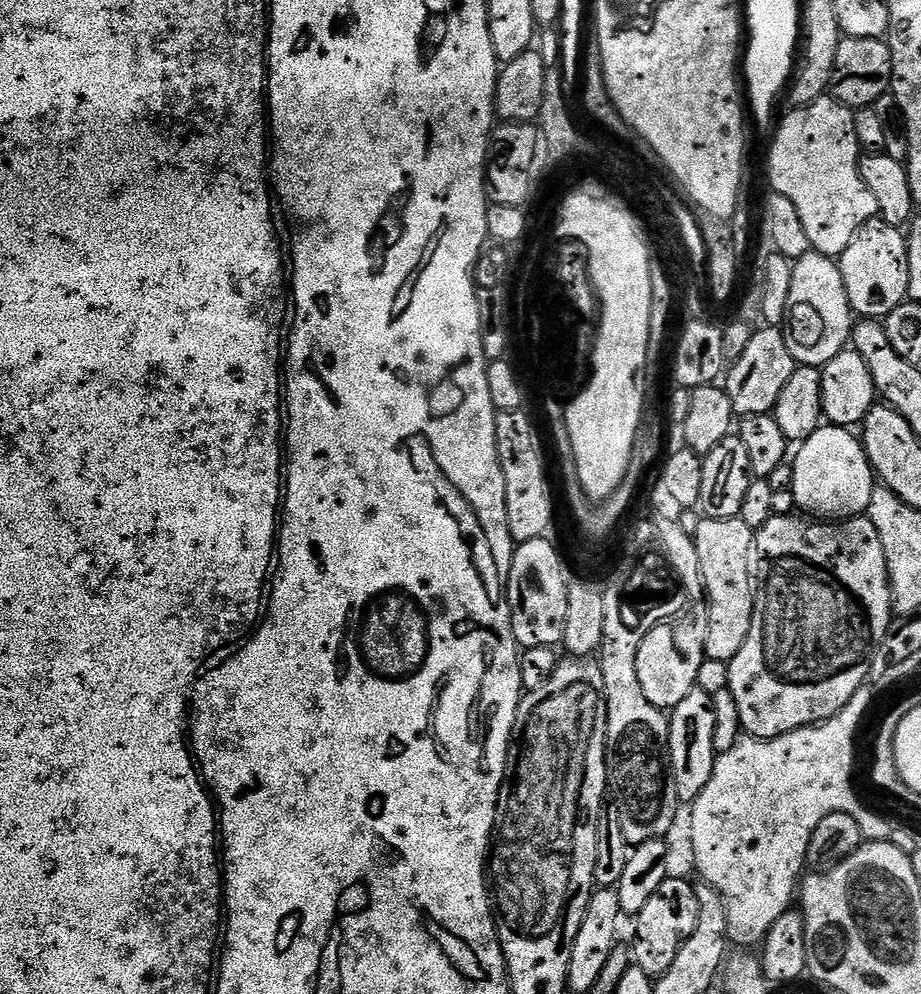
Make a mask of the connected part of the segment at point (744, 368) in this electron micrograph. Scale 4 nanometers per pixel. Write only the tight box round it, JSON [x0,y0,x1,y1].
[726,326,798,418]

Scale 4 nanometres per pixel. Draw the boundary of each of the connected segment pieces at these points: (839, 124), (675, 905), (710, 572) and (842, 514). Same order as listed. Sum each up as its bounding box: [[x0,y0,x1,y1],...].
[[768,98,878,258],[634,878,698,978],[695,518,754,661],[791,426,874,522]]

